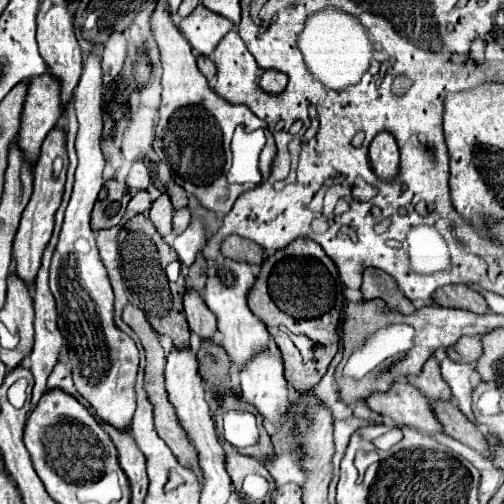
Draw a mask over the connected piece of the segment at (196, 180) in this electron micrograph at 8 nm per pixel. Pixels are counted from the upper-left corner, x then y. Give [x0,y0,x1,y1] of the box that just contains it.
[151,6,277,214]

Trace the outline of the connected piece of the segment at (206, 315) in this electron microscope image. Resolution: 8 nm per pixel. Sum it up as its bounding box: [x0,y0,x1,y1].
[183,288,217,340]

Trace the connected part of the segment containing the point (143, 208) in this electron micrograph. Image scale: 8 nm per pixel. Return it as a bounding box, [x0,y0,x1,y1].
[129,190,151,214]

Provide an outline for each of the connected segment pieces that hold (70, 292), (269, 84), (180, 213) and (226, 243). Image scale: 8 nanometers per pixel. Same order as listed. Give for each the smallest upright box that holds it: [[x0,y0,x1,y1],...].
[[49,50,139,432],[259,70,287,94],[173,208,191,234],[221,236,263,264]]

